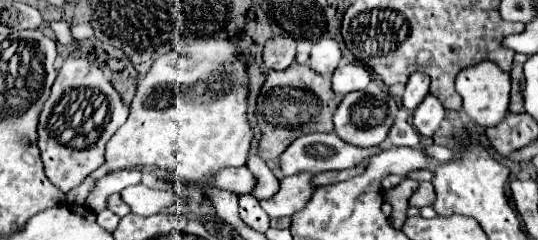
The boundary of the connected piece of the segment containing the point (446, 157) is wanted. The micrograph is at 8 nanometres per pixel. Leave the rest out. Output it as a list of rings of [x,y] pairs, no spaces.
[[[434,145],[434,147],[428,147],[428,149],[424,149],[424,151],[428,153],[428,157],[434,159],[434,163],[446,163],[446,161],[454,161],[454,159],[456,159],[454,151],[448,149],[448,147],[438,147],[438,145]]]

